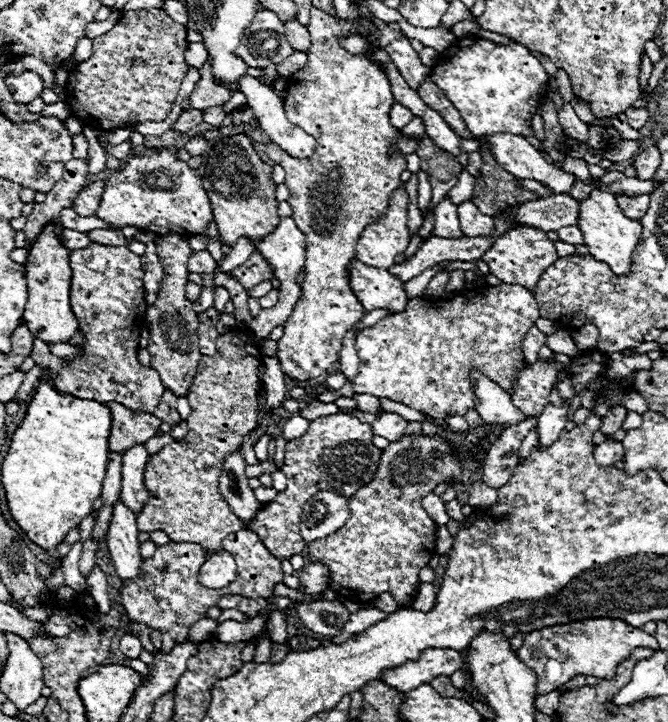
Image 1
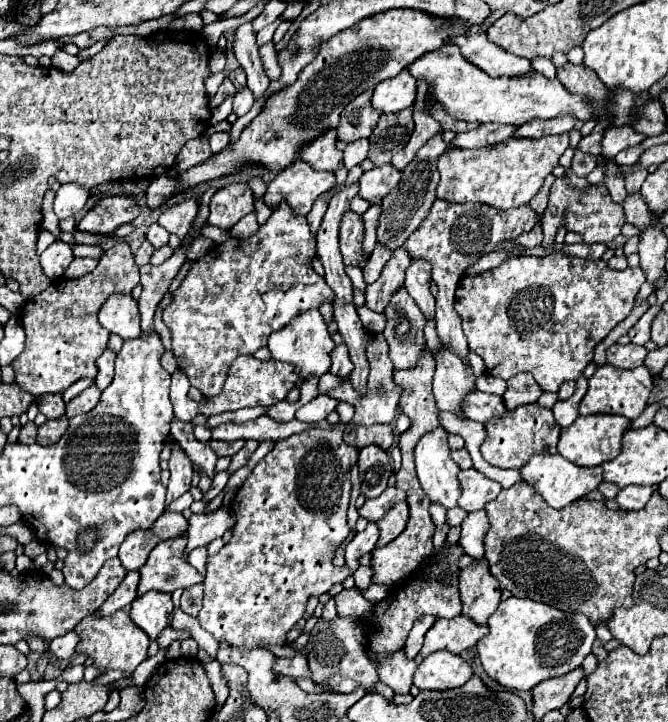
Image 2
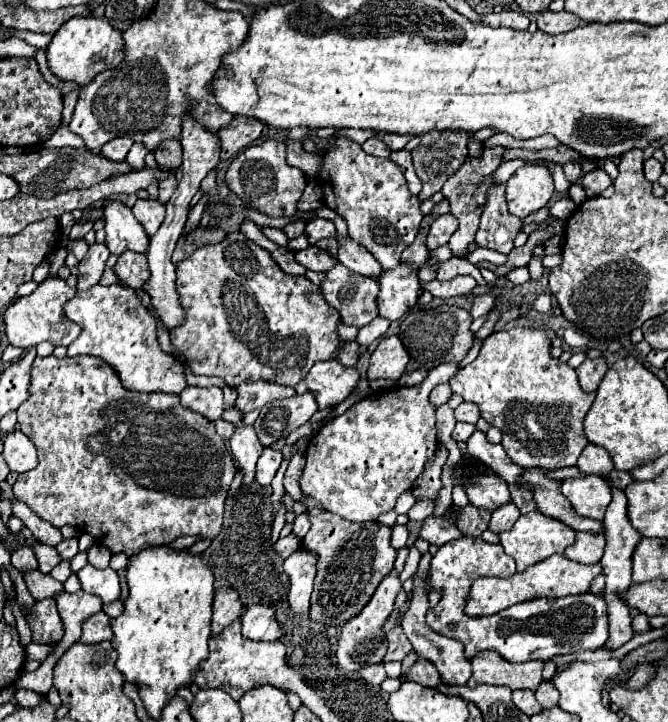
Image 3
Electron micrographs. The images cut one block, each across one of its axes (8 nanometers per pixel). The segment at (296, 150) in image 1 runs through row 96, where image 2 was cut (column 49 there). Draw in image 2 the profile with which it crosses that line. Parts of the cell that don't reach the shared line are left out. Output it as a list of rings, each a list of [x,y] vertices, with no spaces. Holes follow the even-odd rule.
[[[56,240],[54,244],[50,244],[50,246],[40,254],[42,270],[44,270],[44,274],[46,274],[50,280],[60,278],[72,260],[74,260],[74,256],[72,256],[70,244],[64,244],[64,242],[60,242],[60,240]]]

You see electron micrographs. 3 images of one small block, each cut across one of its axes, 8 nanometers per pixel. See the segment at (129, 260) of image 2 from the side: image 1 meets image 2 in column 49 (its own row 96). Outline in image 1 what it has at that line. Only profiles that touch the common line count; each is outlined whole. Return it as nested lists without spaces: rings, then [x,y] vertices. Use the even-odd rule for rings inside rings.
[[[312,8],[312,18],[306,28],[312,40],[312,48],[308,52],[306,66],[288,78],[288,96],[284,98],[284,110],[292,124],[304,128],[316,138],[316,156],[312,156],[310,160],[298,160],[282,152],[272,142],[266,146],[266,154],[286,170],[284,184],[290,190],[288,204],[294,212],[292,218],[306,236],[306,278],[302,282],[302,296],[294,306],[290,318],[286,320],[284,336],[278,340],[276,354],[282,364],[282,372],[296,382],[308,382],[310,378],[326,374],[326,370],[340,358],[344,334],[362,318],[364,308],[350,288],[348,264],[356,258],[356,242],[366,226],[380,220],[388,212],[390,196],[402,186],[400,174],[406,170],[406,158],[402,154],[396,154],[398,130],[390,124],[390,108],[396,100],[390,92],[390,82],[386,74],[368,58],[352,56],[338,42],[338,34],[350,36],[360,32],[354,28],[352,22],[336,22],[336,18],[320,8]]]

